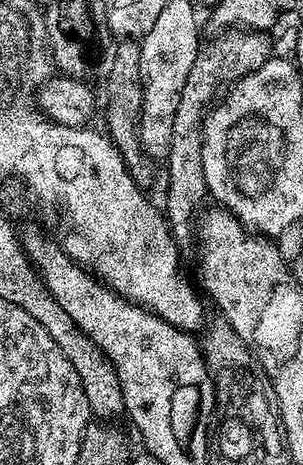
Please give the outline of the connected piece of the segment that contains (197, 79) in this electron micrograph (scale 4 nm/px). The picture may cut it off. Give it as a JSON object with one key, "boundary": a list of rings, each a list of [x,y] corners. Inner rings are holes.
{"boundary":[[[224,30],[212,41],[205,43],[194,58],[194,66],[190,66],[190,74],[186,74],[186,82],[182,82],[182,98],[178,102],[178,114],[174,116],[172,141],[168,147],[166,163],[168,163],[168,197],[162,204],[162,212],[171,235],[184,240],[193,235],[196,199],[205,195],[204,171],[202,170],[202,138],[204,118],[210,109],[227,93],[232,85],[242,78],[252,75],[258,66],[262,66],[273,55],[273,41],[267,40],[260,30]]]}

